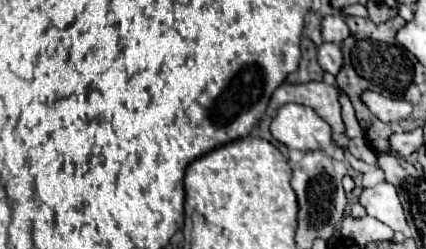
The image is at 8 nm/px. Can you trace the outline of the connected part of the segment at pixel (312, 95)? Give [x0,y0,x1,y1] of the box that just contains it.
[268,81,348,147]

